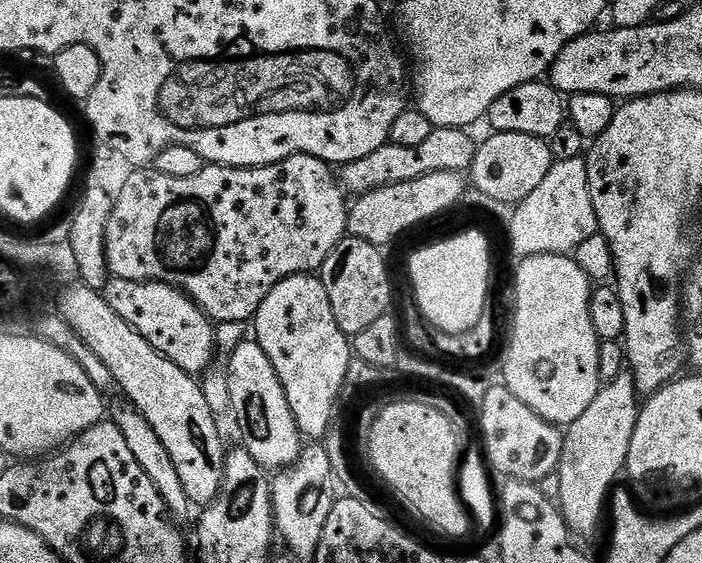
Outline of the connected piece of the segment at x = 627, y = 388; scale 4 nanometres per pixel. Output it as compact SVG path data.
M626 370L618 374L618 378L607 381L601 387L600 393L590 402L588 409L582 413L582 418L578 418L573 424L567 425L563 433L564 445L560 455L560 466L558 477L560 476L560 500L558 496L558 507L564 516L564 521L568 523L569 529L573 533L592 532L600 524L600 515L605 515L606 501L610 496L612 483L619 478L620 472L625 471L628 462L628 451L630 450L630 438L634 438L634 426L640 417L642 407L641 393L636 391L636 383L631 371Z

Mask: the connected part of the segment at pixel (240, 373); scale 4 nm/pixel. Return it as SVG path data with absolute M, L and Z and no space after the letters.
M255 339L244 340L232 352L228 360L228 400L232 403L232 412L236 415L236 424L240 427L242 446L266 470L283 470L292 467L300 458L302 437L294 422L294 414L290 410L290 402L286 402L286 390L282 390L282 382L270 362L266 358L266 350L256 343Z

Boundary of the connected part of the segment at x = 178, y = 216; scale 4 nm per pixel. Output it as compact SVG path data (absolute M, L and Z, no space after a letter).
M297 154L282 162L268 164L264 168L227 168L225 164L208 164L198 170L198 174L190 174L190 178L174 178L170 174L157 172L155 167L140 166L124 180L120 193L115 193L112 201L110 222L106 222L106 258L109 273L117 280L146 280L158 284L169 284L185 292L208 315L213 322L221 320L224 324L240 324L243 320L251 321L255 317L258 306L266 302L266 294L291 276L307 276L319 273L320 267L330 258L330 250L338 246L348 235L349 197L342 187L341 181L334 173L333 165L324 160L314 158L310 154Z

